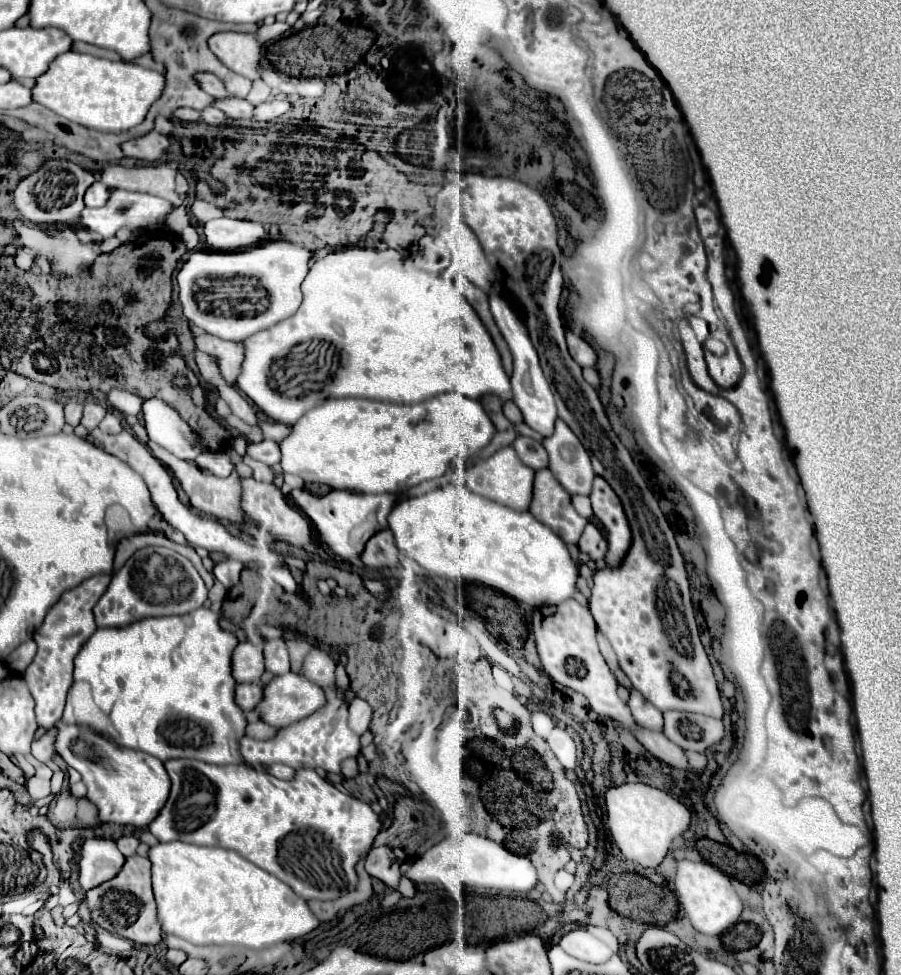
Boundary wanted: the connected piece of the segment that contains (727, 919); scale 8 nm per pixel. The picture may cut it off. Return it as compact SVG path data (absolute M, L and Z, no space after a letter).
M680 860L676 878L674 878L674 894L678 898L682 912L688 916L690 924L700 934L708 934L708 936L724 934L730 926L734 926L738 922L740 912L742 912L742 900L734 892L730 878L708 862Z

